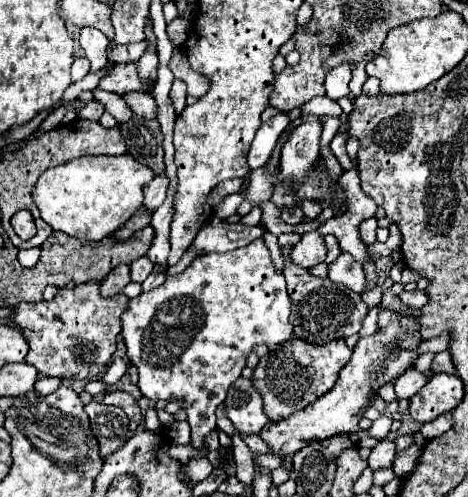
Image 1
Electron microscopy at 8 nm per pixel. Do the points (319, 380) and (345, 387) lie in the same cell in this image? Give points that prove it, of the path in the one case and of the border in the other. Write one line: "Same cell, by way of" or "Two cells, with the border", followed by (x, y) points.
Two cells, with the border (283, 421), (290, 417), (292, 413), (305, 409), (308, 405), (314, 403), (316, 399), (328, 393), (336, 384), (342, 369), (352, 358), (353, 350)

